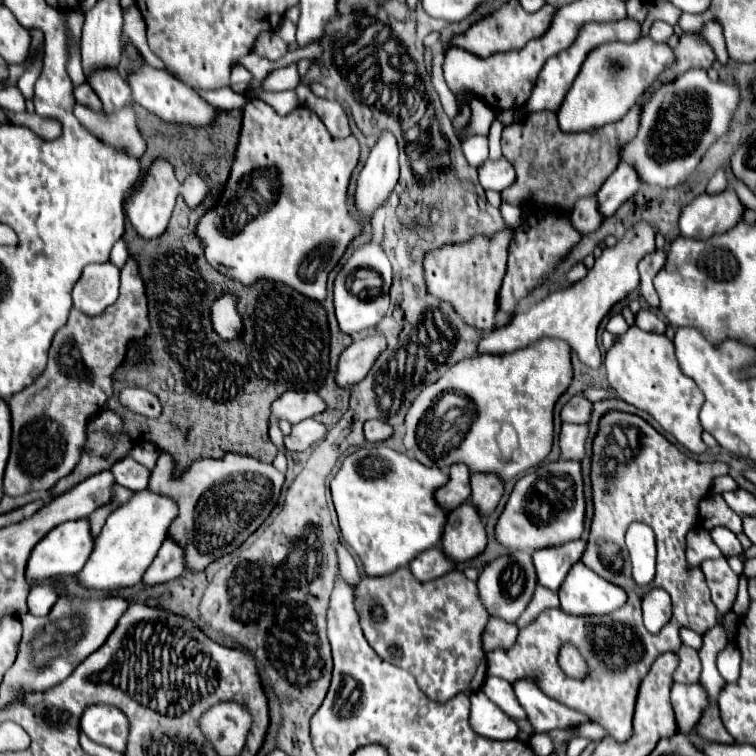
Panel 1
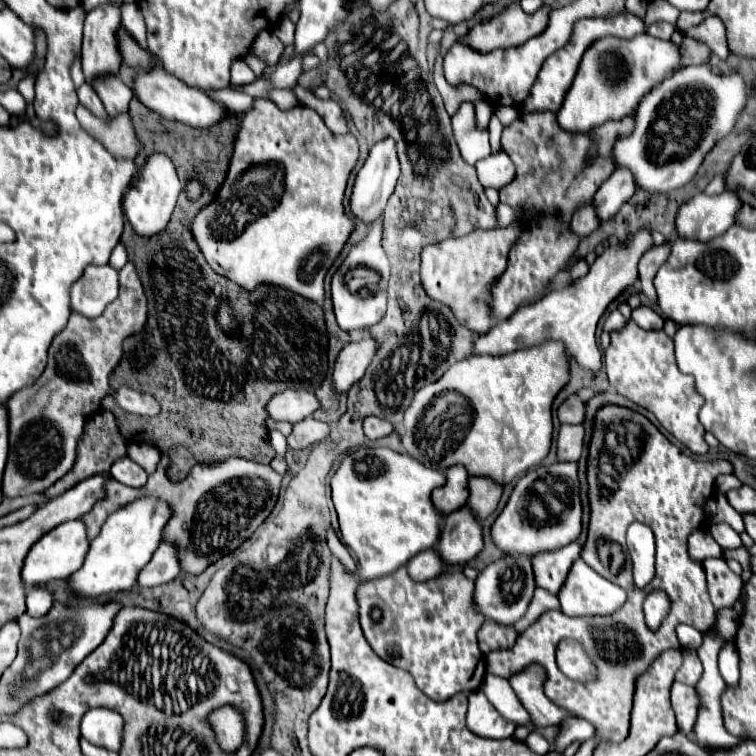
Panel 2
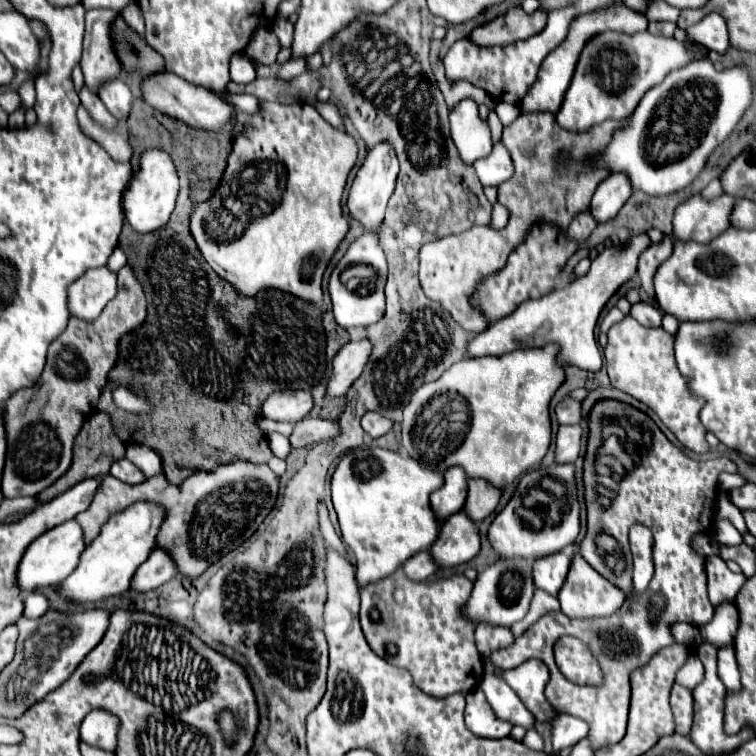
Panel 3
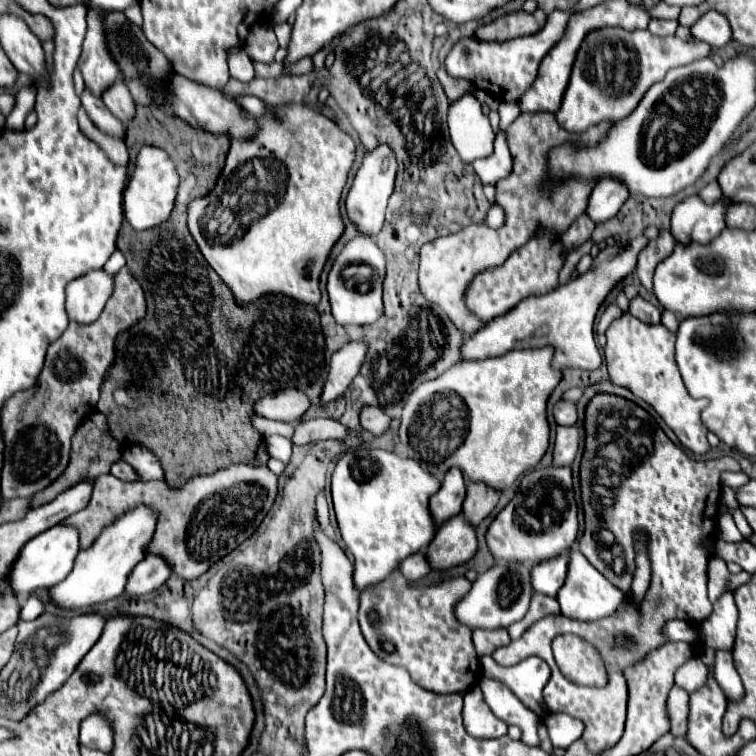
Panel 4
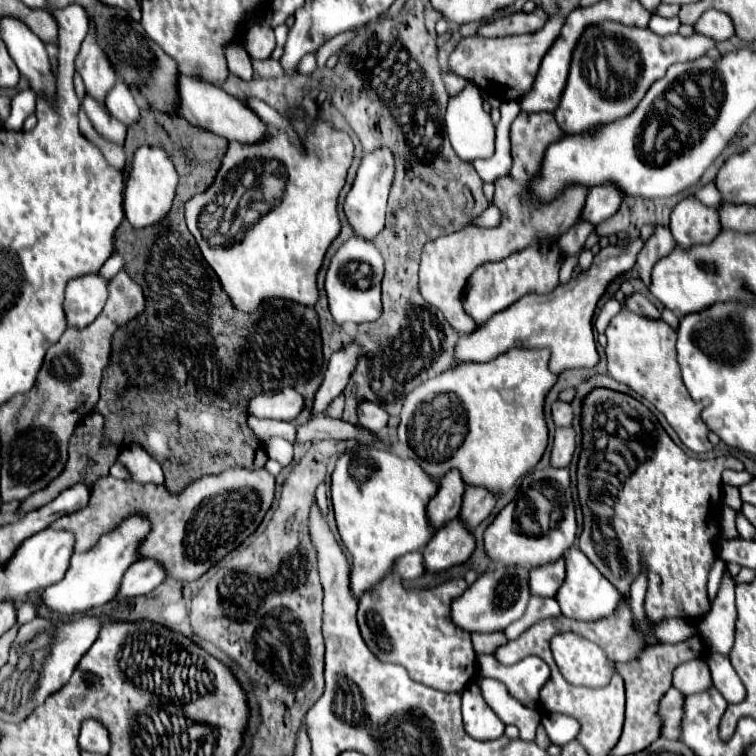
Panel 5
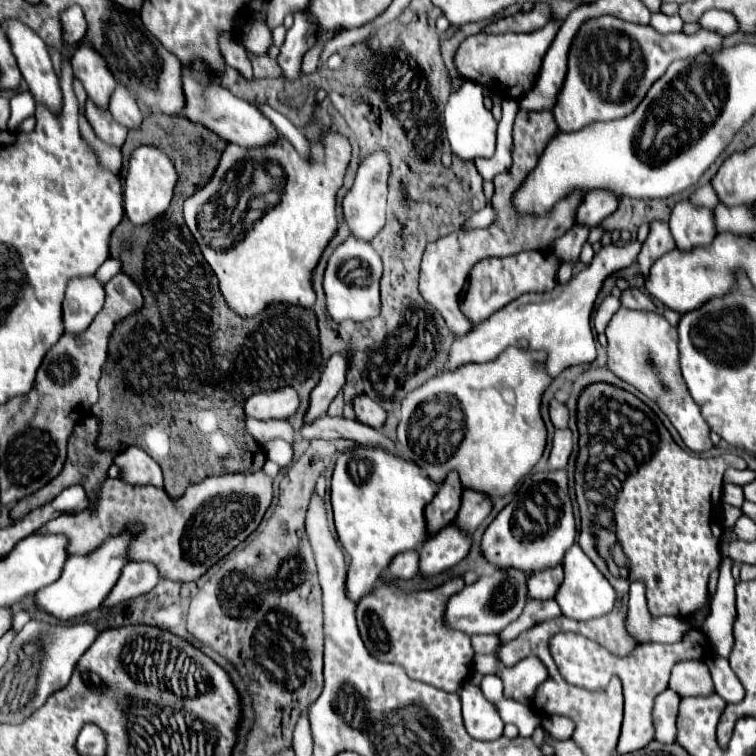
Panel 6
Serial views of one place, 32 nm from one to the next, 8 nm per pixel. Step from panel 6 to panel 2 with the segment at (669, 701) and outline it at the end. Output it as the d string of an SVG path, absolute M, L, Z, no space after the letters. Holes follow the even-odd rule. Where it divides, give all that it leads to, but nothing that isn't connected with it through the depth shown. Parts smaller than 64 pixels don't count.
M674 682L672 686L672 708L676 712L676 724L678 732L690 736L698 708L700 708L700 696L696 692L696 686L684 686L680 682Z

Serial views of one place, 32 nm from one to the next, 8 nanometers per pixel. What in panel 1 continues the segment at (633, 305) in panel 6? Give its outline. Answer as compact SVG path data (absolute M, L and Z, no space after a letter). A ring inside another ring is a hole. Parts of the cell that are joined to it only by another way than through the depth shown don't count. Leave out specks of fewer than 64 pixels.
M640 310L640 314L636 316L636 326L640 326L644 332L664 334L668 328L668 322L662 316L656 316L656 312L652 310Z

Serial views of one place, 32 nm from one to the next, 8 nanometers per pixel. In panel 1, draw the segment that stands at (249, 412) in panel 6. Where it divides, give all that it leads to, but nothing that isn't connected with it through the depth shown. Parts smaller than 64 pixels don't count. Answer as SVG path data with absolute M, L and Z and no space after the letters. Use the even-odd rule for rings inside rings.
M284 392L272 404L272 416L296 424L304 418L312 418L316 414L326 412L326 408L326 402L316 392Z

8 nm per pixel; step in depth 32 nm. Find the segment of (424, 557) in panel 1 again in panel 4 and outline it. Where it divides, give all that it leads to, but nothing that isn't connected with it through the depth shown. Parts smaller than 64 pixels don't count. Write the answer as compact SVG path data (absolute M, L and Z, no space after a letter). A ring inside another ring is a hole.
M416 552L412 556L408 556L402 564L400 564L400 572L408 578L408 580L420 580L426 574L432 572L432 566L428 566L428 560L424 562L424 552Z

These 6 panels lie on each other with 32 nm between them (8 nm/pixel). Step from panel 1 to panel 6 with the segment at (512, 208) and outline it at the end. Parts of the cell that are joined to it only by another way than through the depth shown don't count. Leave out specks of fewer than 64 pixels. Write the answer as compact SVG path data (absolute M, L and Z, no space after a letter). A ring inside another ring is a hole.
M488 204L484 210L470 216L470 220L464 224L464 228L488 228L496 220L496 210Z

